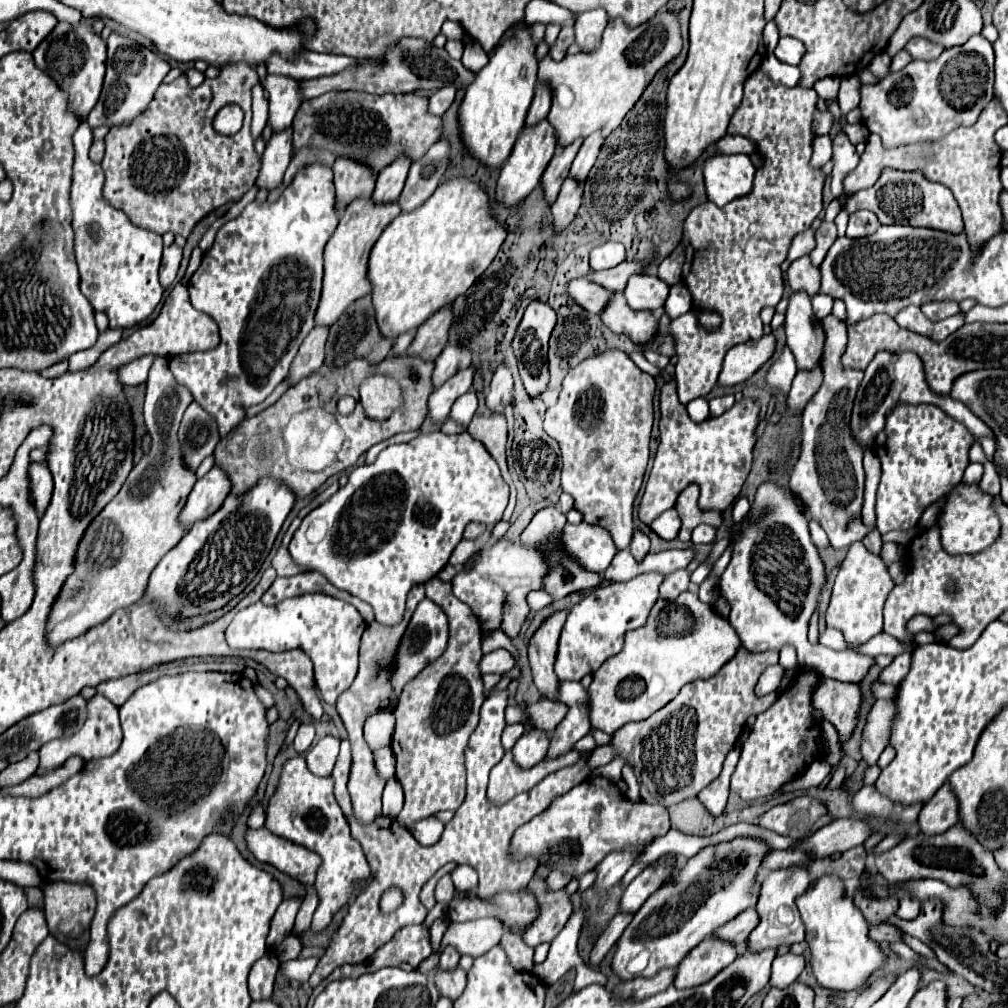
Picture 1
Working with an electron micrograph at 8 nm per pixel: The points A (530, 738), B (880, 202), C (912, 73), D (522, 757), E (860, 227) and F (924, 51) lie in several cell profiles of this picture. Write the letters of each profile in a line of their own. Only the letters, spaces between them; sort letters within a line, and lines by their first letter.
A D
B
C
E
F

